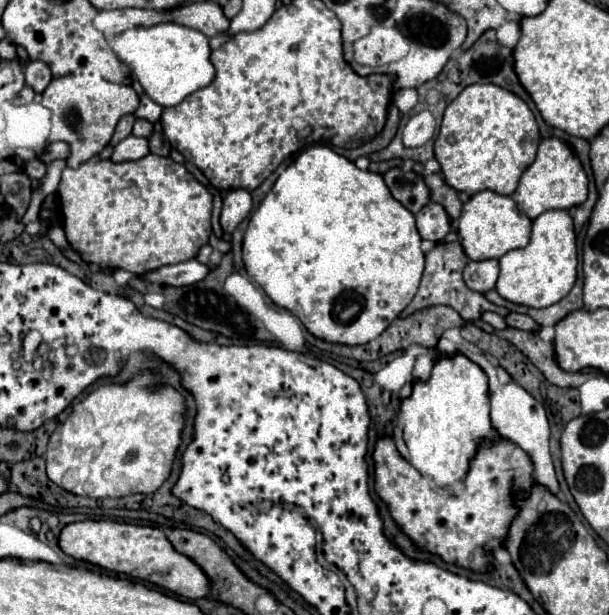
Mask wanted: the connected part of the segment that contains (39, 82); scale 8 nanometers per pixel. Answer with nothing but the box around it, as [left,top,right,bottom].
[24,61,52,93]

